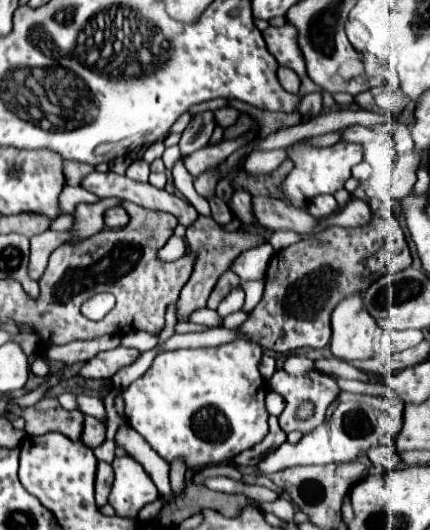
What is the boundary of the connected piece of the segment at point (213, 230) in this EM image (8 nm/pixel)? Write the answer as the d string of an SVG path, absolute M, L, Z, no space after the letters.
M198 216L198 220L188 226L188 246L190 246L190 252L194 254L196 258L196 264L194 264L194 272L190 276L190 282L188 286L184 286L184 290L180 292L180 300L178 300L178 320L184 320L190 312L198 310L198 308L204 308L206 306L206 300L214 288L214 284L218 282L218 278L230 270L232 262L244 252L244 250L250 250L250 248L256 248L260 246L262 242L266 242L266 236L258 230L234 230L234 232L226 232L216 220L212 218L204 218L204 216Z

